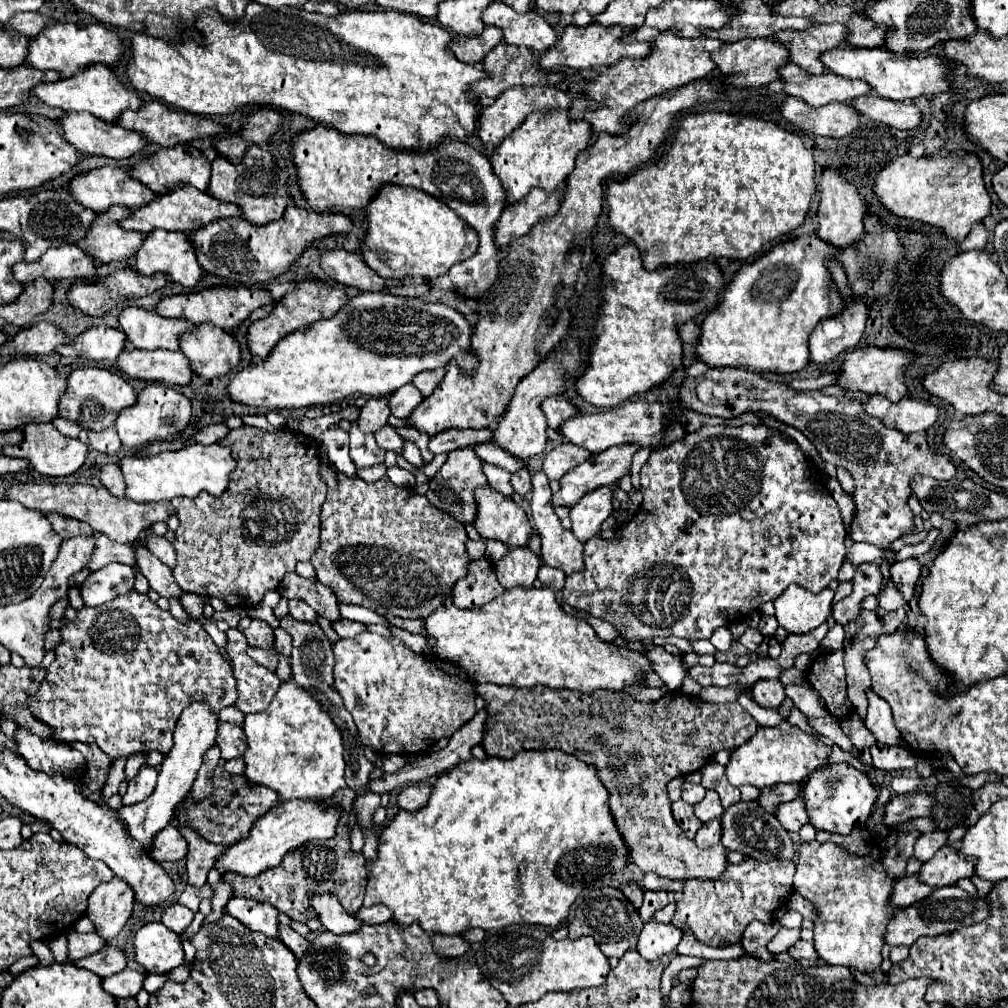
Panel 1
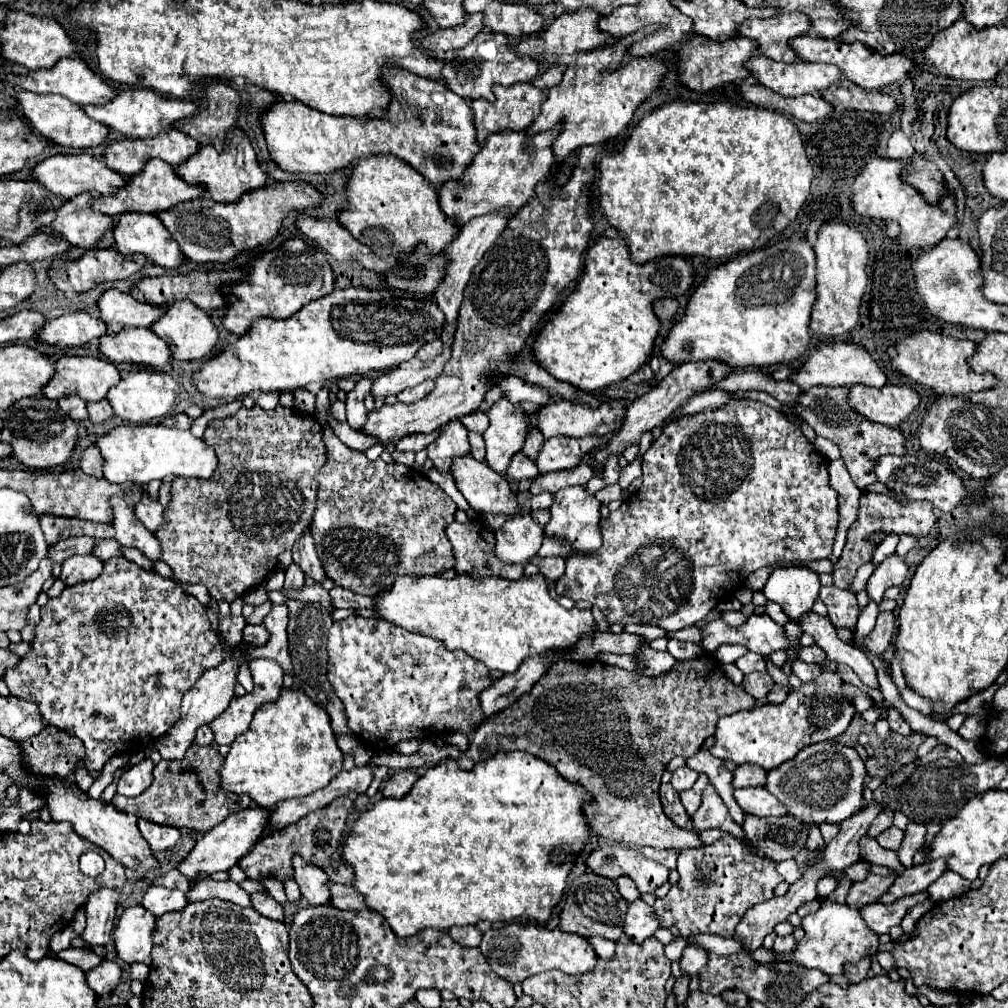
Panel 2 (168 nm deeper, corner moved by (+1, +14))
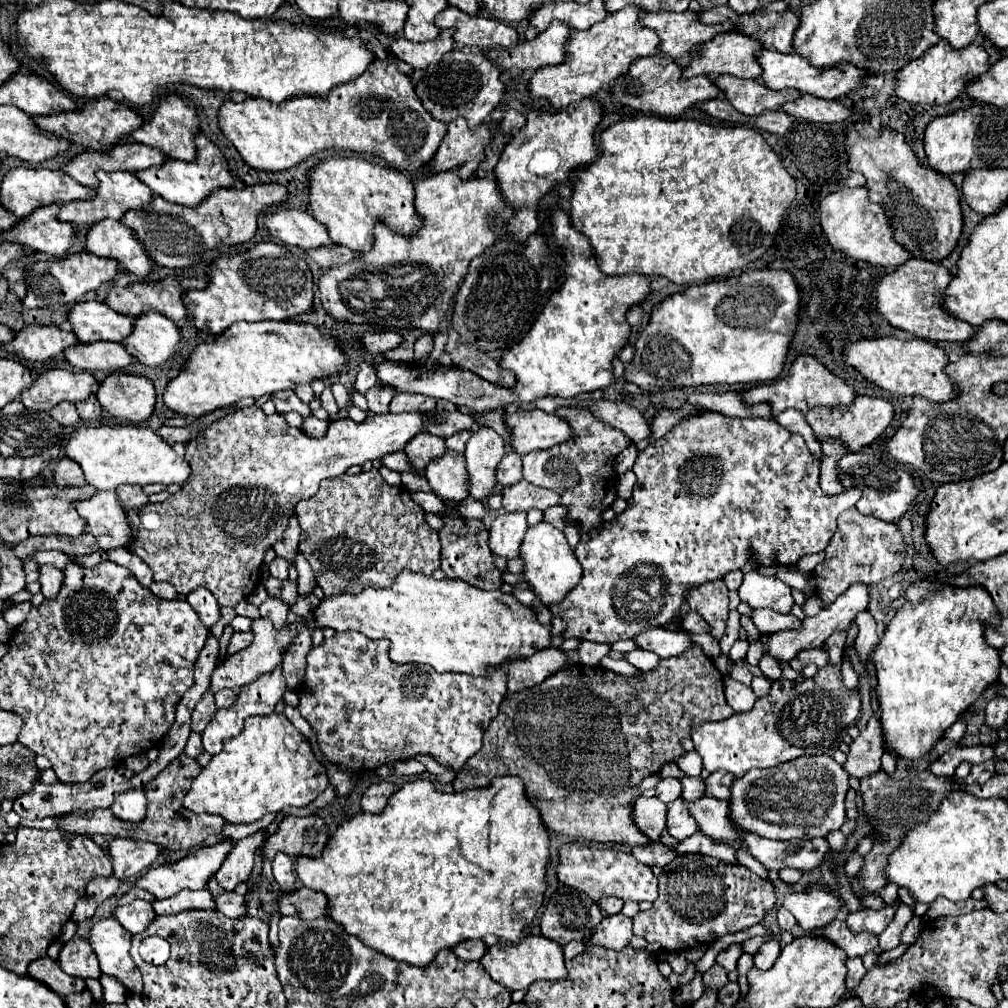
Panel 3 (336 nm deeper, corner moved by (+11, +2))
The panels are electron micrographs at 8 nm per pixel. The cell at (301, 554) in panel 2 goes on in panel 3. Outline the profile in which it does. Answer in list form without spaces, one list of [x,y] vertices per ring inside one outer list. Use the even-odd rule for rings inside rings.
[[[291,516],[285,538],[279,540],[273,546],[273,550],[277,552],[277,556],[281,556],[281,558],[285,558],[293,564],[293,558],[297,558],[297,552],[299,552],[299,540],[301,540],[301,528],[299,528],[299,522],[297,522],[297,516]]]

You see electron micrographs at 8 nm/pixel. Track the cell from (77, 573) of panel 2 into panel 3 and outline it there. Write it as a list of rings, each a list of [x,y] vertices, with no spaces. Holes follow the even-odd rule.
[[[45,564],[45,566],[41,566],[39,572],[41,572],[41,578],[39,578],[39,582],[41,582],[41,592],[45,594],[45,598],[47,598],[47,600],[49,600],[49,598],[57,598],[59,590],[61,590],[61,586],[63,586],[63,580],[65,580],[63,570],[57,570],[55,566]]]

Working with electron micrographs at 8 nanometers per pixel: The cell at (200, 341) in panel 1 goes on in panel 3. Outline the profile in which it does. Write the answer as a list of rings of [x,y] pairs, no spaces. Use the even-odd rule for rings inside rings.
[[[147,312],[135,320],[133,334],[123,340],[129,354],[151,368],[163,366],[183,338],[179,326],[161,312]]]

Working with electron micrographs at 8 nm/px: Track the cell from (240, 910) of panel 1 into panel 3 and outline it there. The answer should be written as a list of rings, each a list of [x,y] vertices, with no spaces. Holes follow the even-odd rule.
[[[209,888],[203,890],[183,890],[173,898],[165,898],[161,902],[153,902],[153,908],[159,916],[163,914],[177,914],[183,910],[195,910],[195,908],[205,908],[205,910],[217,910],[217,904],[213,902],[213,894]]]

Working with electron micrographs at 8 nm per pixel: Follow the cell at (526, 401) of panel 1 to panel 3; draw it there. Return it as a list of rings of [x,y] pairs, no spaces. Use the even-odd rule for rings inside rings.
[[[479,426],[465,448],[465,460],[467,460],[467,472],[471,480],[471,498],[475,500],[487,500],[493,494],[493,488],[497,484],[495,468],[505,456],[505,442],[503,438],[489,430],[487,426]]]

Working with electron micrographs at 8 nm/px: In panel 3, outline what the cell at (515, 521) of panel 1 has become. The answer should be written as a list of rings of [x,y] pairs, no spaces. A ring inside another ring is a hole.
[[[447,450],[443,458],[433,460],[425,468],[425,478],[443,500],[459,504],[469,498],[469,490],[465,490],[465,458],[453,450]]]

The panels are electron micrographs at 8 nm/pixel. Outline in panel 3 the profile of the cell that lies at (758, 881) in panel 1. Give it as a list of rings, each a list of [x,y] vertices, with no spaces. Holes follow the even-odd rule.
[[[679,854],[671,864],[663,868],[659,876],[659,898],[653,908],[639,912],[633,918],[633,934],[645,938],[647,942],[659,942],[667,952],[679,952],[699,944],[713,944],[725,934],[735,934],[759,924],[767,912],[775,908],[775,886],[769,880],[759,878],[741,864],[727,864],[723,860],[705,854]]]

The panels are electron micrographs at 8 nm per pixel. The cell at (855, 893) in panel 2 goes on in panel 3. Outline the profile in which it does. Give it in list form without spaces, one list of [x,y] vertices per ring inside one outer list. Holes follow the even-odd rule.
[[[813,890],[809,894],[789,894],[783,900],[783,906],[797,918],[799,926],[805,932],[815,932],[821,926],[827,926],[839,916],[839,912],[847,910],[845,900],[827,890]]]

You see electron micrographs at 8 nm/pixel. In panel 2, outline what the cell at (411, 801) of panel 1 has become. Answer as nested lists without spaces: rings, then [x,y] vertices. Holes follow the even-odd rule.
[[[411,770],[393,774],[393,776],[385,782],[385,786],[383,786],[383,796],[385,796],[385,798],[403,798],[403,796],[411,790],[411,786],[415,784],[417,778],[419,778],[419,776],[417,776],[415,772],[411,772]]]

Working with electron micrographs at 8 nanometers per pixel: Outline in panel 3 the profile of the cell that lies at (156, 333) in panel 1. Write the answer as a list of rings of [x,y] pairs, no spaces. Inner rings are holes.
[[[77,302],[69,312],[69,324],[79,342],[123,342],[133,332],[135,318],[117,314],[103,302]]]

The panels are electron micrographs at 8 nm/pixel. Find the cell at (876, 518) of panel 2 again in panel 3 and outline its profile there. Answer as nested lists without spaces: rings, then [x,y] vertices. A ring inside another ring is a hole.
[[[849,508],[839,514],[839,528],[825,548],[825,562],[813,570],[817,580],[817,596],[823,602],[835,602],[851,584],[877,584],[901,570],[907,554],[907,542],[897,524],[883,522]]]

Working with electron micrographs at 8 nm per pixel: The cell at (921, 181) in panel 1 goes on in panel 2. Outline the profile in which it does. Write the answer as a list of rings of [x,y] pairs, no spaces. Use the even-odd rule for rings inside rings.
[[[887,158],[871,160],[851,186],[851,208],[857,216],[871,218],[881,226],[887,226],[889,222],[895,220],[899,224],[899,234],[895,236],[895,242],[899,246],[931,248],[945,238],[949,228],[957,226],[955,196],[945,196],[939,206],[927,206],[923,198],[919,198],[915,188],[901,182],[903,166],[905,162],[901,160],[887,160]]]

